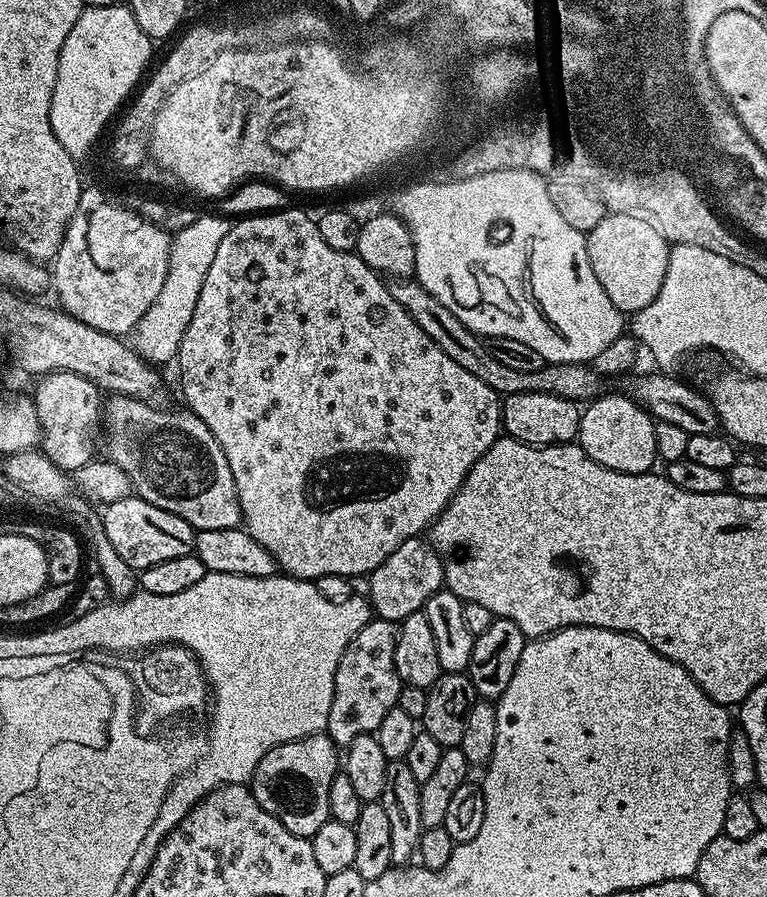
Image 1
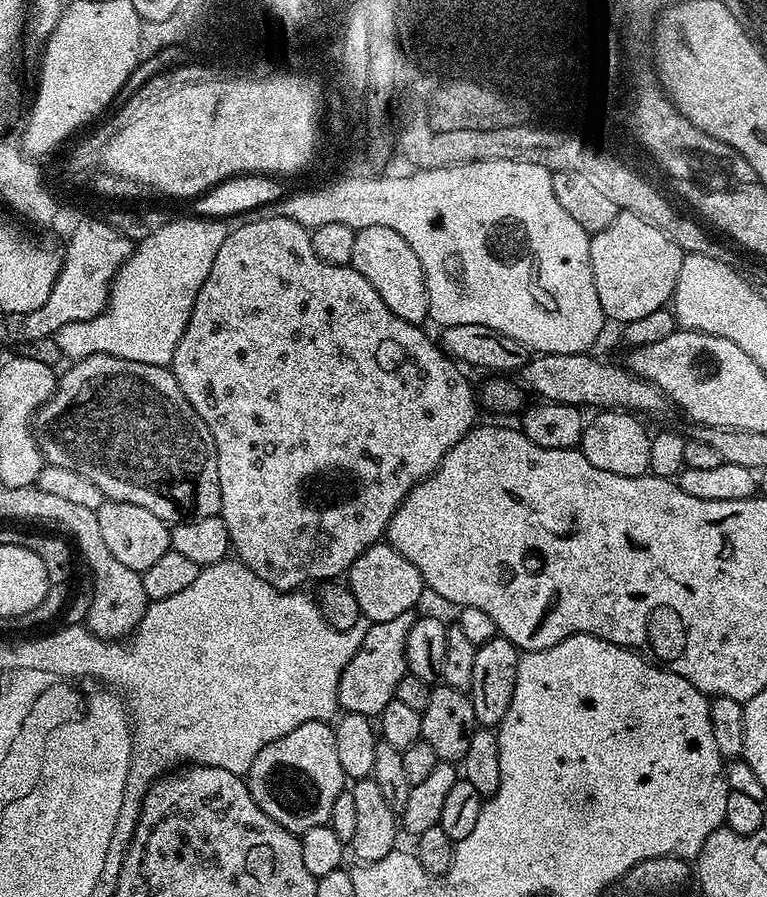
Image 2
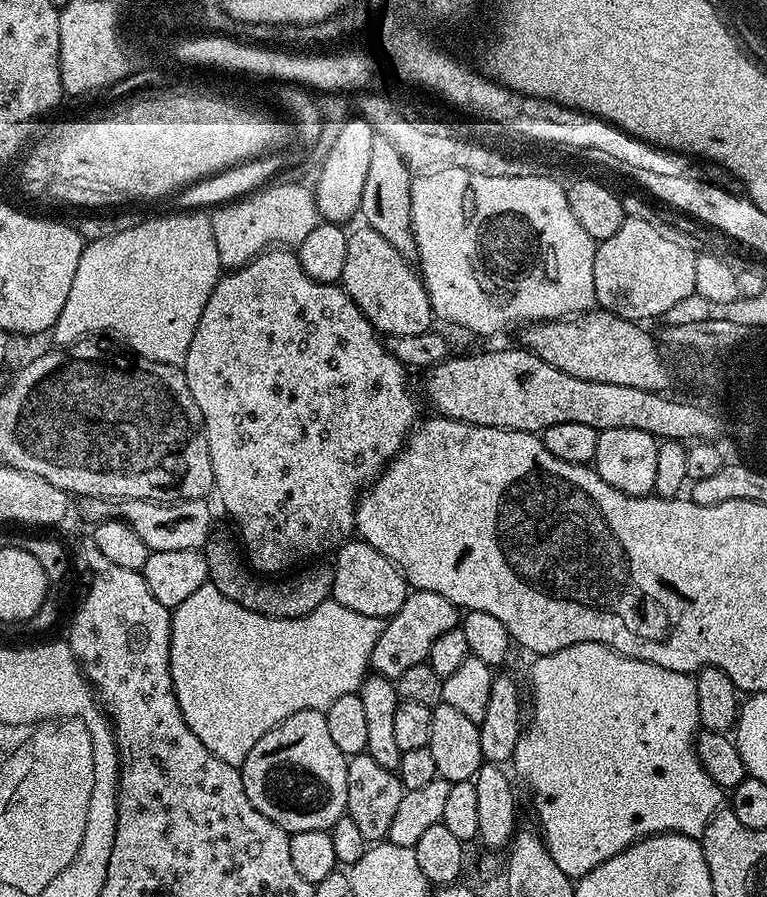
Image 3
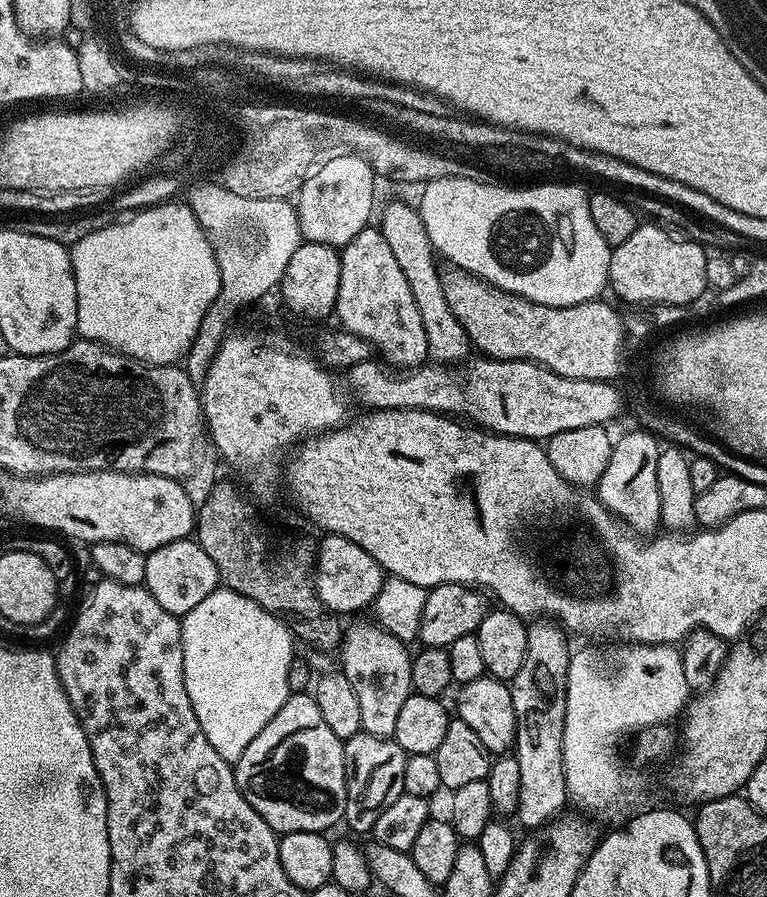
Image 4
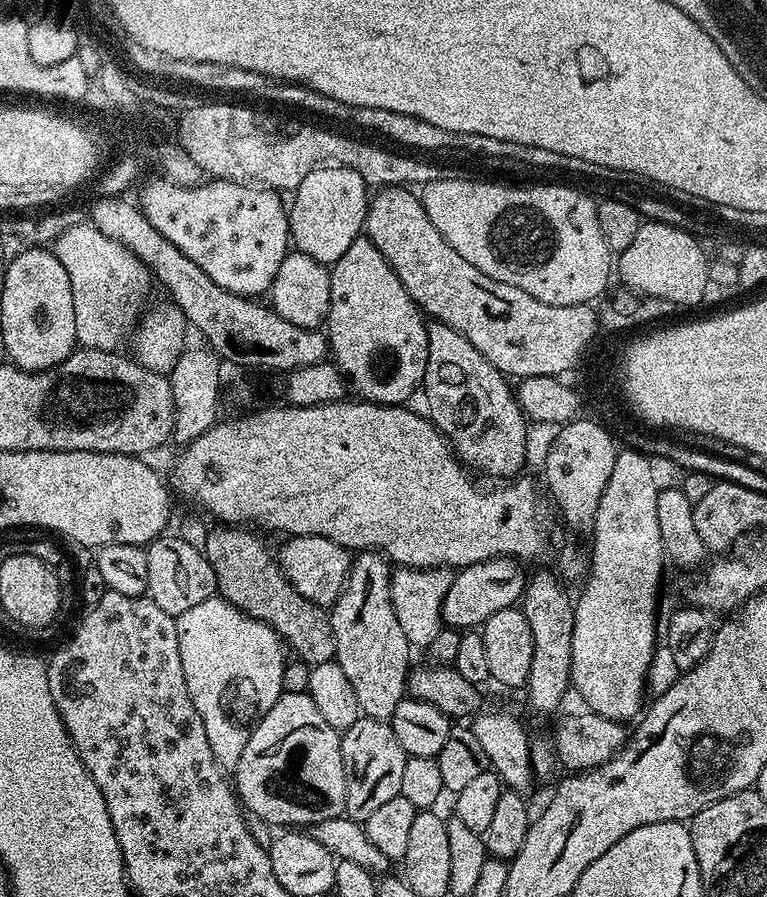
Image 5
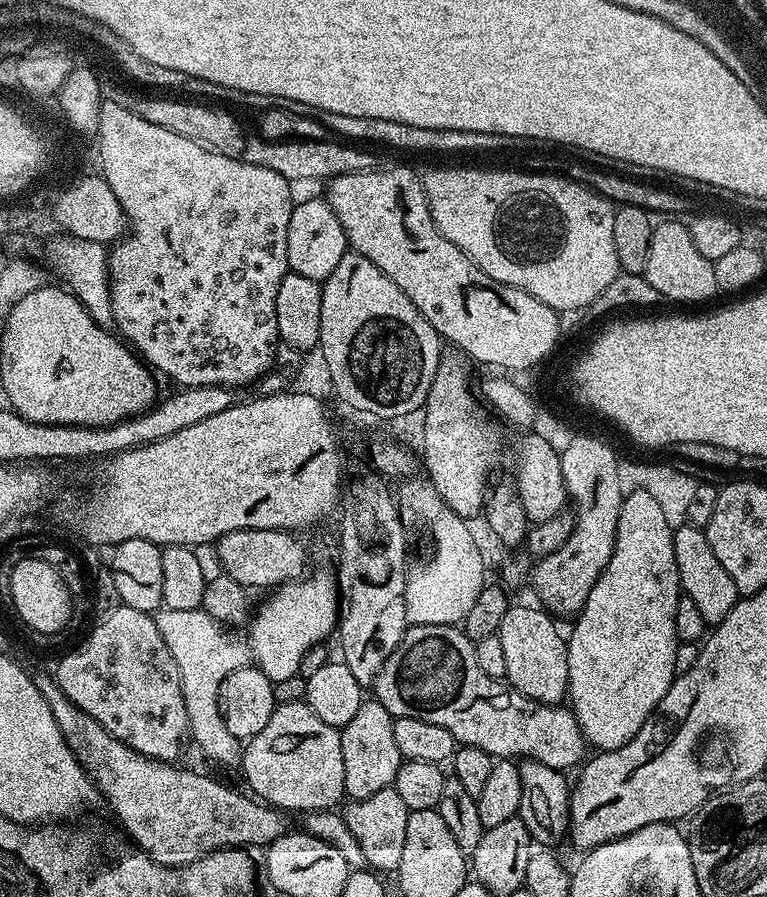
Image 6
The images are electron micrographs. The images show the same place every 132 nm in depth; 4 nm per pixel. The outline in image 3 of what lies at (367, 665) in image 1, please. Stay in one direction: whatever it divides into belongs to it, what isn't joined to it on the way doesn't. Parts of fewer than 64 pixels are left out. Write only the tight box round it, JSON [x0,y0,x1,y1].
[371,591,462,681]

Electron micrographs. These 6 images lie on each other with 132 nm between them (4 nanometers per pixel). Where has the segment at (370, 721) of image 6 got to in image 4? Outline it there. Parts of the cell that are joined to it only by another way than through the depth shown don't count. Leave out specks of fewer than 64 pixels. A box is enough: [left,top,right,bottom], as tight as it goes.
[343,730,408,833]

